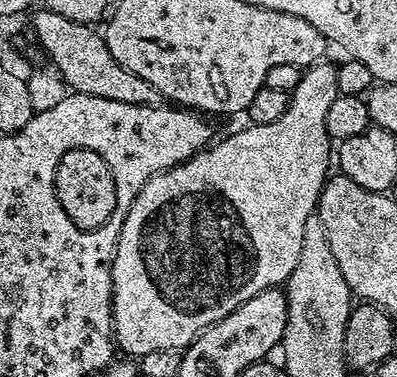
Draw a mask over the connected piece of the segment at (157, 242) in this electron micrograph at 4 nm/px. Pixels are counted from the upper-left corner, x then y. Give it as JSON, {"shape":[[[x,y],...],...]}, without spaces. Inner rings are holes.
{"shape":[[[320,62],[302,69],[295,91],[290,93],[287,109],[275,122],[269,122],[268,125],[251,124],[240,132],[225,137],[224,140],[216,139],[196,156],[191,156],[185,163],[168,170],[167,184],[179,184],[179,180],[183,180],[183,184],[187,184],[187,192],[181,192],[169,198],[167,202],[155,206],[155,210],[151,212],[143,212],[143,204],[132,202],[131,208],[135,211],[135,216],[139,216],[139,224],[141,224],[139,238],[137,238],[137,254],[151,286],[161,298],[161,300],[138,300],[134,294],[128,294],[125,291],[122,283],[115,282],[111,285],[111,326],[115,331],[114,343],[120,349],[127,348],[132,358],[149,354],[151,350],[182,350],[192,344],[203,329],[210,324],[216,324],[221,318],[237,310],[237,306],[249,302],[249,298],[261,294],[267,288],[286,285],[289,274],[293,274],[293,266],[297,266],[297,258],[301,258],[301,238],[305,238],[305,222],[316,211],[319,195],[322,194],[323,186],[329,179],[327,167],[332,167],[333,164],[333,140],[327,135],[326,115],[329,114],[330,107],[333,106],[334,100],[340,96],[340,93],[337,88],[336,65],[327,63]]]}

